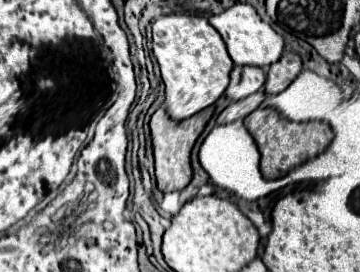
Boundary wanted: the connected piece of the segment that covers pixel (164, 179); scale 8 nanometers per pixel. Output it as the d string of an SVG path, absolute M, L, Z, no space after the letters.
M214 106L204 108L202 112L186 118L186 120L172 120L168 118L168 112L164 108L158 108L150 120L152 130L152 144L154 144L154 160L156 160L156 184L160 192L174 192L182 190L192 180L192 164L190 164L190 152L194 148L194 142L202 134L206 122L212 118Z

